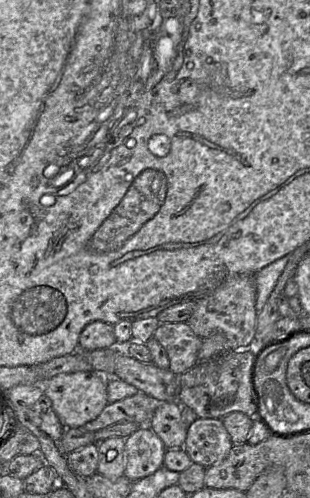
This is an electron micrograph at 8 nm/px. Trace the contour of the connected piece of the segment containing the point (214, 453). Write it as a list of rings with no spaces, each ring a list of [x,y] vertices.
[[[197,418],[188,427],[183,449],[193,463],[208,468],[221,462],[232,446],[220,419]]]

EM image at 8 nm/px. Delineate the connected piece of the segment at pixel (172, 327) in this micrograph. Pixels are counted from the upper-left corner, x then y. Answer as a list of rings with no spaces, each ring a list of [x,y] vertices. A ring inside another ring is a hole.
[[[160,323],[153,337],[166,350],[169,359],[169,370],[181,375],[194,367],[198,362],[198,352],[202,340],[184,323]]]

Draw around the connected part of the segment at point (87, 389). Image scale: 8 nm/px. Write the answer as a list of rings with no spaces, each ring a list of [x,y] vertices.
[[[95,371],[60,373],[42,384],[53,410],[65,428],[80,428],[96,419],[108,404],[106,377]]]

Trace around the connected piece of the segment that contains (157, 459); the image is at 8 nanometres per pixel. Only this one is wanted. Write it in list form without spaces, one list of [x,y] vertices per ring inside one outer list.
[[[140,427],[125,439],[124,476],[131,482],[155,473],[164,465],[167,448],[149,427]]]

